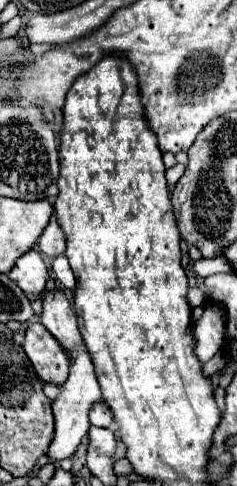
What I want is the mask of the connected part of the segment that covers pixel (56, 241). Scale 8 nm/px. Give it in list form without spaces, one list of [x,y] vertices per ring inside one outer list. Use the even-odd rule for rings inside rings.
[[[51,217],[47,229],[39,237],[39,249],[47,257],[57,257],[57,255],[65,253],[65,233],[61,231],[55,217]]]

